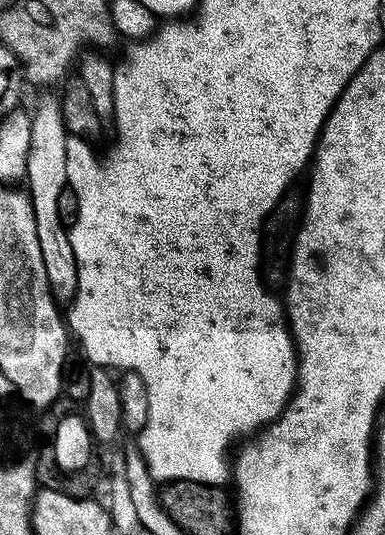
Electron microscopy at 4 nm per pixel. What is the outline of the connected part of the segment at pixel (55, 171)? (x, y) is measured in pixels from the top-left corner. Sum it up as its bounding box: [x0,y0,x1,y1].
[26,98,76,301]

